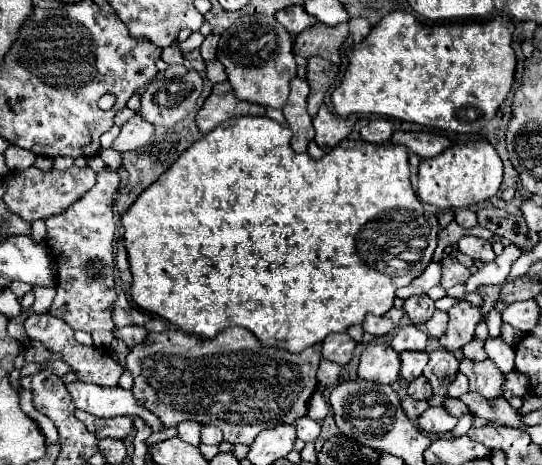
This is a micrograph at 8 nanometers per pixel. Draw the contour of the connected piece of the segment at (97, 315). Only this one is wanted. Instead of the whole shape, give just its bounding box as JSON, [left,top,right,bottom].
[45,168,121,332]

